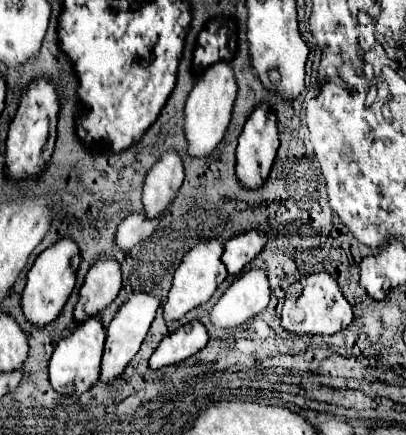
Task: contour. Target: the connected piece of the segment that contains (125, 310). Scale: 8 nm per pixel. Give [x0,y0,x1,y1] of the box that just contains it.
[100,291,160,383]

